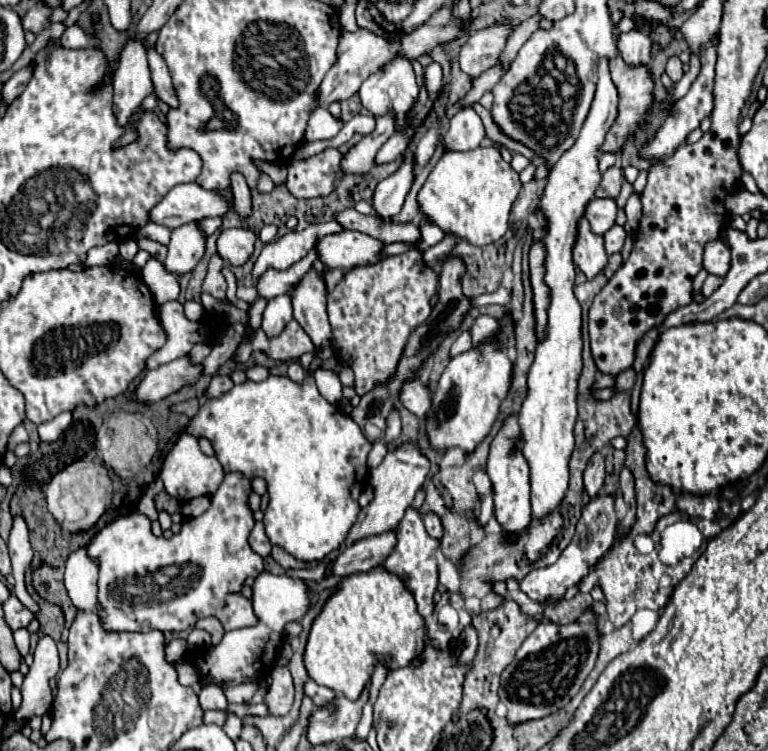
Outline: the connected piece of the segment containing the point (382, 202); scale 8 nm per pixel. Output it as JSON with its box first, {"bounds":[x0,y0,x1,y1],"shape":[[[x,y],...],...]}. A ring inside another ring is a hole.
{"bounds":[372,157,414,221],"shape":[[[406,157],[396,173],[378,183],[372,197],[372,207],[382,221],[388,221],[400,213],[402,203],[412,187],[412,181],[414,181],[414,161],[412,157]]]}

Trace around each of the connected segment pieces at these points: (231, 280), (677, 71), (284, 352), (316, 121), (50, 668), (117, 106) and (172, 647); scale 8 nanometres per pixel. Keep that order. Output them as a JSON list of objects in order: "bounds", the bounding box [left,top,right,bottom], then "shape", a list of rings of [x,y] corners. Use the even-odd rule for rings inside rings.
[{"bounds":[222,266,252,311],"shape":[[[225,266],[222,269],[222,274],[225,276],[225,279],[227,280],[227,291],[226,291],[227,300],[233,303],[233,305],[238,305],[238,307],[242,307],[242,309],[246,309],[246,311],[249,311],[252,307],[251,304],[248,304],[247,302],[238,299],[236,296],[237,291],[236,277],[232,273],[230,268]]]},{"bounds":[666,57,684,83],"shape":[[[670,57],[670,59],[668,59],[668,63],[666,63],[666,75],[668,75],[674,83],[678,83],[678,81],[682,79],[684,71],[682,71],[682,63],[680,63],[678,57]]]},{"bounds":[232,319,312,363],"shape":[[[292,319],[278,337],[268,337],[262,327],[256,331],[256,337],[249,343],[240,343],[232,356],[236,363],[246,362],[253,351],[264,351],[274,361],[292,361],[302,353],[312,353],[312,341],[304,329]]]},{"bounds":[304,109,344,143],"shape":[[[316,109],[316,111],[312,111],[312,115],[308,119],[304,141],[312,143],[312,141],[320,141],[320,139],[332,139],[338,135],[342,125],[344,123],[334,119],[328,109]]]},{"bounds":[14,637,58,723],"shape":[[[40,637],[34,663],[30,665],[28,675],[20,687],[22,703],[14,711],[14,719],[18,723],[28,723],[36,715],[44,715],[52,707],[52,691],[50,691],[50,677],[58,673],[58,651],[56,643],[50,637]]]},{"bounds":[114,37,152,125],"shape":[[[128,37],[114,71],[114,113],[118,123],[126,125],[130,115],[152,91],[146,49],[144,45],[132,45],[132,37]]]},{"bounds":[166,639,188,663],"shape":[[[174,639],[172,643],[166,645],[166,659],[172,661],[172,663],[180,661],[182,655],[184,655],[184,651],[186,651],[186,647],[188,647],[186,639]]]}]

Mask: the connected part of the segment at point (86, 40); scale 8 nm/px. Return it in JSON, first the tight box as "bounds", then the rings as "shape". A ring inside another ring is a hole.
{"bounds":[60,25,100,49],"shape":[[[78,25],[68,27],[60,39],[62,39],[62,45],[64,45],[64,47],[68,47],[68,49],[96,47],[96,45],[100,43],[92,31],[84,31],[84,29],[82,29],[82,27],[78,27]]]}

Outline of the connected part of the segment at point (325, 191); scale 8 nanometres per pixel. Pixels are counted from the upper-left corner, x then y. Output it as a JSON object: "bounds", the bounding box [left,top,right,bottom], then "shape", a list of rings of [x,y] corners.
{"bounds":[286,149,344,197],"shape":[[[324,149],[314,157],[290,161],[286,187],[294,197],[330,195],[342,179],[340,157],[344,157],[344,153],[338,149]]]}

